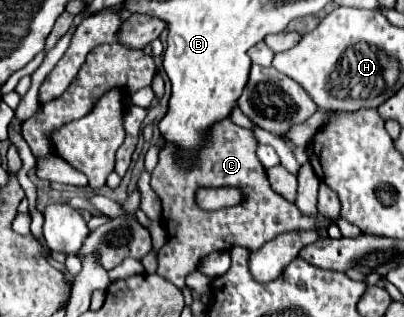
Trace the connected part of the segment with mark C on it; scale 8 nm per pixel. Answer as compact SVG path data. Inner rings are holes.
M229 119L217 123L209 133L209 145L201 149L199 163L195 169L179 169L175 165L173 147L163 147L159 153L159 163L151 175L151 187L163 203L163 223L169 231L167 245L161 247L157 273L177 285L185 287L185 275L197 269L199 261L213 251L227 251L235 245L247 247L251 251L261 249L273 237L285 231L299 229L327 229L335 221L323 215L303 215L293 203L285 201L275 193L265 177L265 167L257 159L257 139L251 129L237 127ZM201 187L239 187L243 193L241 205L223 207L217 211L205 211L197 205L195 193Z

